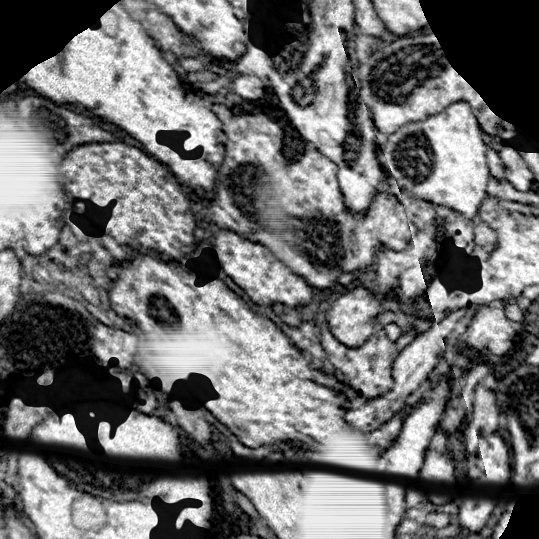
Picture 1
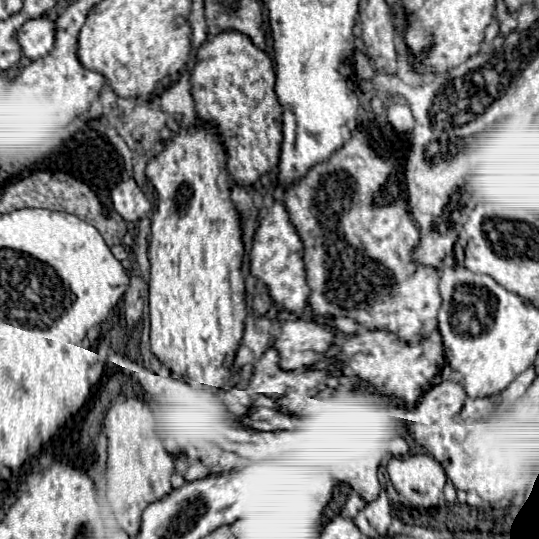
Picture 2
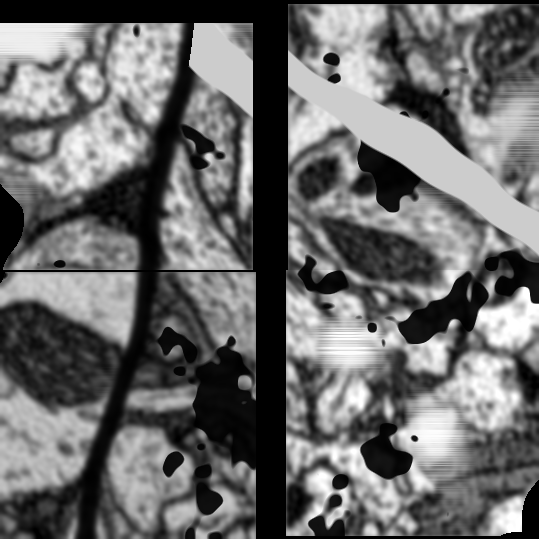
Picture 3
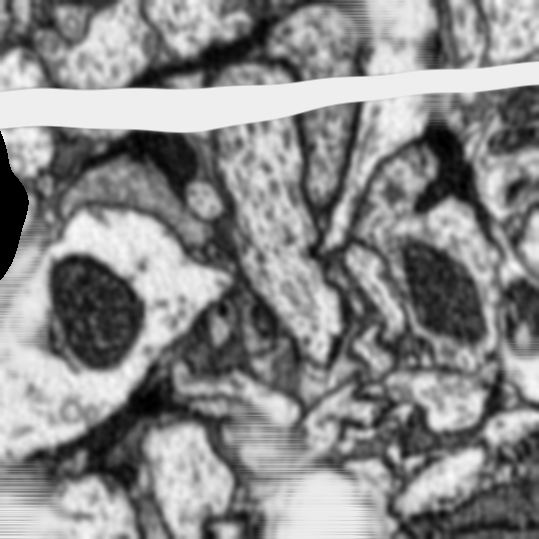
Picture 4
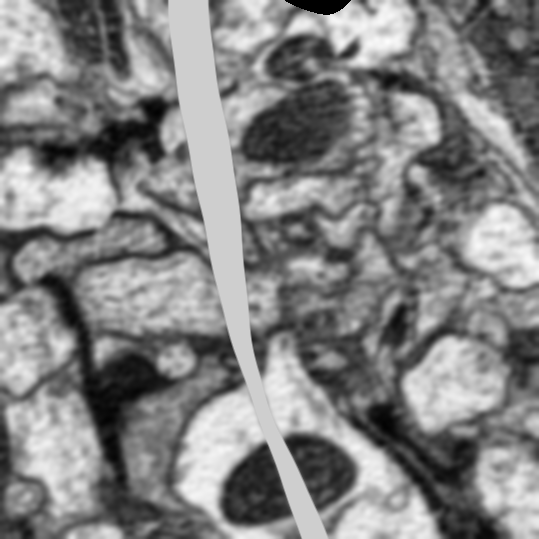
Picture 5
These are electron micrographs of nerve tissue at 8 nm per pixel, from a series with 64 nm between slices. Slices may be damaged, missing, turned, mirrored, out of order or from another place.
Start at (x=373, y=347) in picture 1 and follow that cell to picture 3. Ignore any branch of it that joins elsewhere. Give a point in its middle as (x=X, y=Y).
(x=347, y=395)

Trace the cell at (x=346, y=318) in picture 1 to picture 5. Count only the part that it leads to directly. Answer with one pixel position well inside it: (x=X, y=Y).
(x=342, y=233)

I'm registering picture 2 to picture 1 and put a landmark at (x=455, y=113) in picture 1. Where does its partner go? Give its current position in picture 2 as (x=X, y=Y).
(x=535, y=307)

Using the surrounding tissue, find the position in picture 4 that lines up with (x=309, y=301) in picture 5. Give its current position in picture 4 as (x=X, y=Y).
(x=283, y=313)

